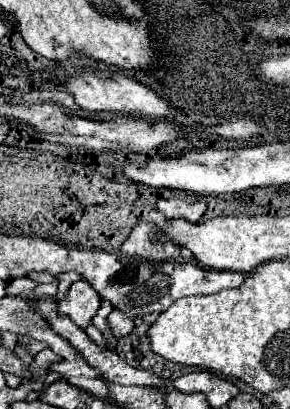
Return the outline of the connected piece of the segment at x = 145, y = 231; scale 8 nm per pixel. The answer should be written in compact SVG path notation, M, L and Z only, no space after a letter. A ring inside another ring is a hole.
M137 221L131 235L123 243L123 253L137 255L149 261L163 261L171 257L179 257L179 247L173 241L159 241L161 227L153 221Z

